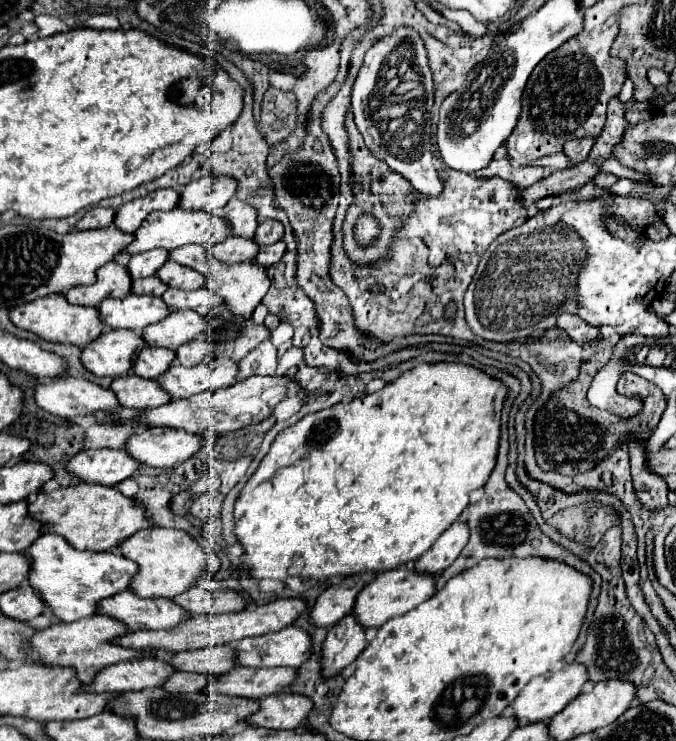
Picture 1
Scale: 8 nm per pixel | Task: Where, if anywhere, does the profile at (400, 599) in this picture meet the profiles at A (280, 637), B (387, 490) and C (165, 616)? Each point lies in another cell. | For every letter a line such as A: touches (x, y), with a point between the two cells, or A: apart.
A: apart
B: touches (392, 569)
C: apart

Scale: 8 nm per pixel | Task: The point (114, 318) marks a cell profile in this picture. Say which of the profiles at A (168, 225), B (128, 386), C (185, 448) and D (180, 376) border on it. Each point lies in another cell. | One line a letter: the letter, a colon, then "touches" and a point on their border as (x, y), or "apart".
A: apart
B: apart
C: apart
D: apart

